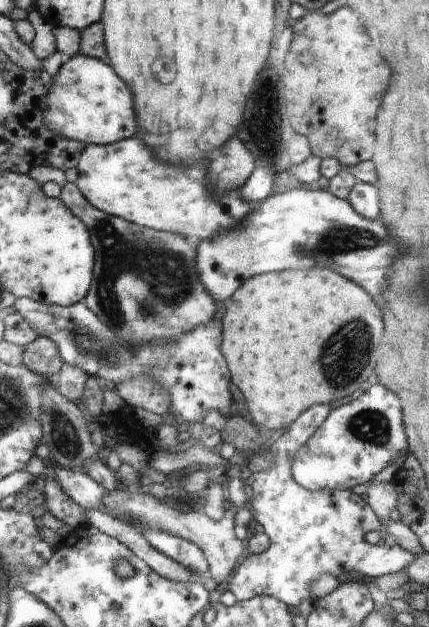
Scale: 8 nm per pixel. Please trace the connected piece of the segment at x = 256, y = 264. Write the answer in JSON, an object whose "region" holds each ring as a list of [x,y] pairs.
{"region":[[[303,187],[279,194],[272,193],[267,199],[259,202],[256,209],[236,225],[232,231],[222,231],[210,239],[198,244],[199,277],[213,300],[220,302],[230,299],[234,291],[252,277],[288,269],[330,269],[352,283],[360,285],[370,297],[380,297],[386,273],[392,265],[392,259],[398,257],[398,245],[390,237],[388,229],[380,221],[370,221],[354,211],[347,199],[332,195],[327,190],[317,187]]]}

